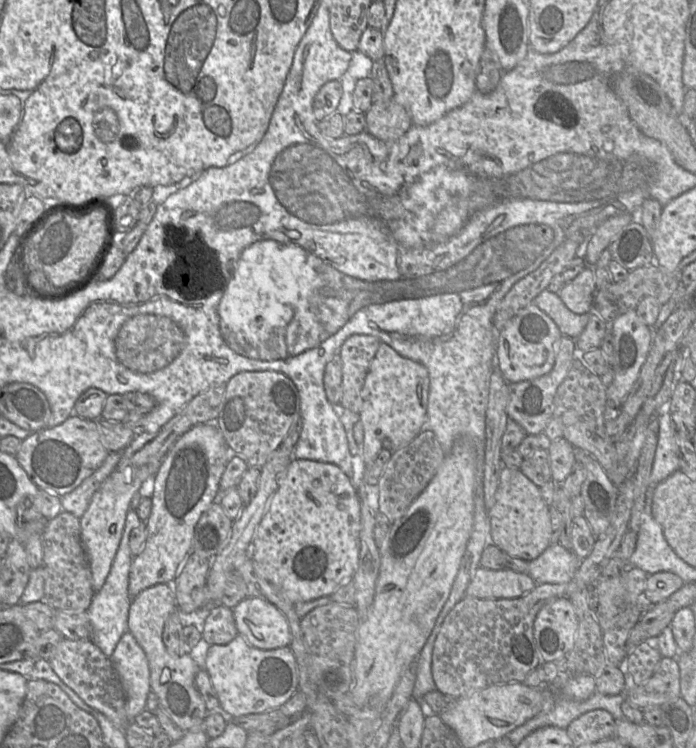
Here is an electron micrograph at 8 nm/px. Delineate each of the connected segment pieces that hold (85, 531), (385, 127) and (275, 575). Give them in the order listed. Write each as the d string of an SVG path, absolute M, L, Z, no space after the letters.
M132 467L132 482L126 484L124 470L114 471L102 482L99 489L93 494L85 513L80 519L81 542L85 549L92 575L92 588L98 592L109 574L112 562L119 547L130 502L142 484L156 474L156 467Z
M394 97L373 103L365 112L365 130L382 141L395 141L403 136L412 125L407 110Z
M292 459L289 463L281 482L271 498L267 510L256 528L251 547L250 558L257 575L286 596L292 603L311 601L323 596L330 596L336 589L346 581L352 581L357 570L360 552L360 531L361 531L361 502L358 493L349 478L338 466L332 463L308 460Z

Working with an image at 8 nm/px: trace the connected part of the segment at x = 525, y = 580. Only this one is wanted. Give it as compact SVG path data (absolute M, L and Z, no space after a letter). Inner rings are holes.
M479 567L466 589L466 596L478 599L519 598L536 585L529 574L511 569L495 571Z

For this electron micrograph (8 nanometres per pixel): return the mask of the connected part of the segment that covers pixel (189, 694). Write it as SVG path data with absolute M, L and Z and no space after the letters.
M173 583L157 584L132 598L128 613L128 631L144 650L149 662L151 691L159 698L159 707L184 732L204 729L208 714L205 702L195 684L200 669L189 654L171 656L162 640L164 624L177 608Z

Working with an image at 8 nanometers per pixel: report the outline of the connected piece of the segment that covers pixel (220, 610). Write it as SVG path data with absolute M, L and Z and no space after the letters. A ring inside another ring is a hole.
M223 605L212 607L204 622L202 639L209 645L226 645L237 635L232 609Z

